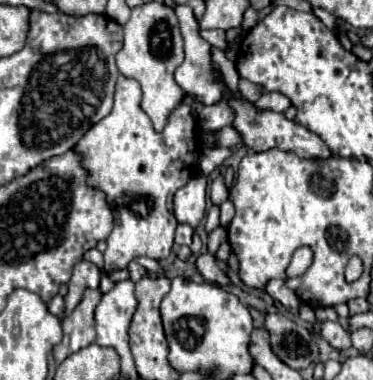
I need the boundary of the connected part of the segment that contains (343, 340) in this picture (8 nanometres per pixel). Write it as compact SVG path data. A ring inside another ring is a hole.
M324 321L322 329L320 329L322 337L336 349L348 349L350 347L350 333L342 329L340 323L334 323L334 321Z

